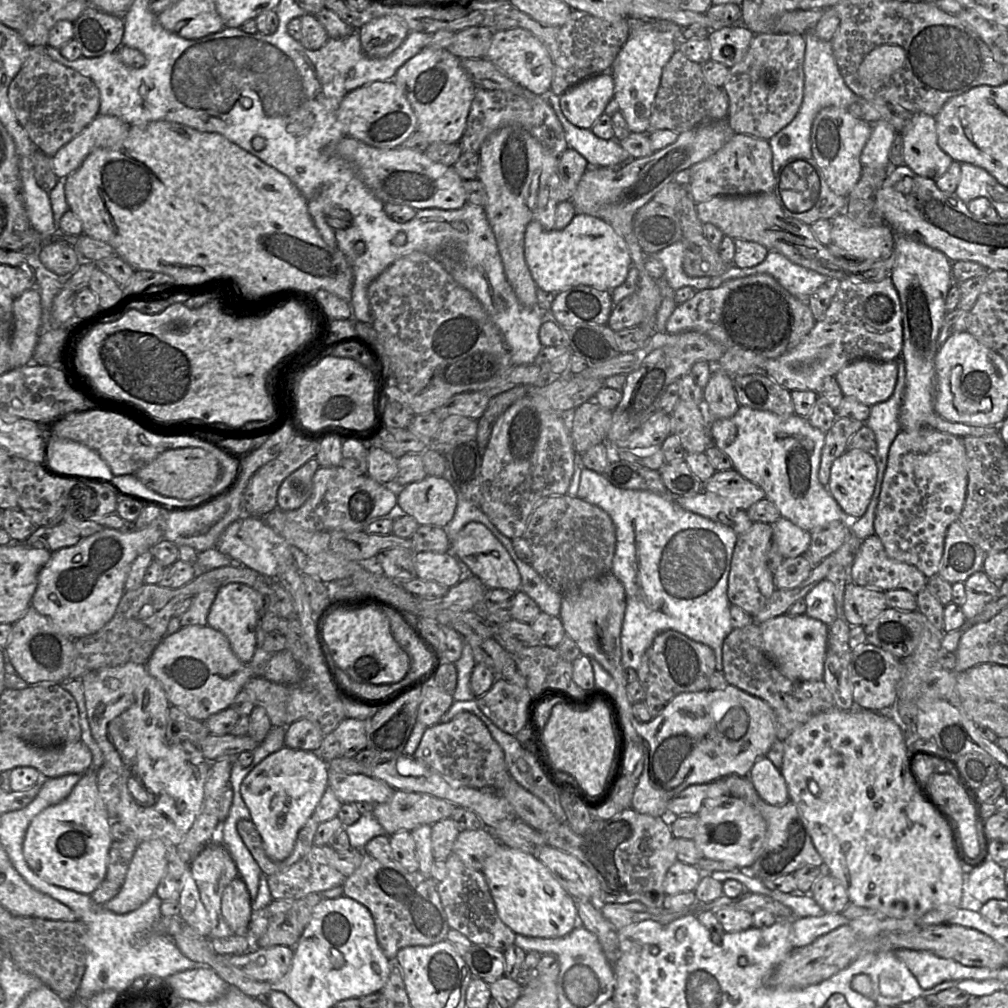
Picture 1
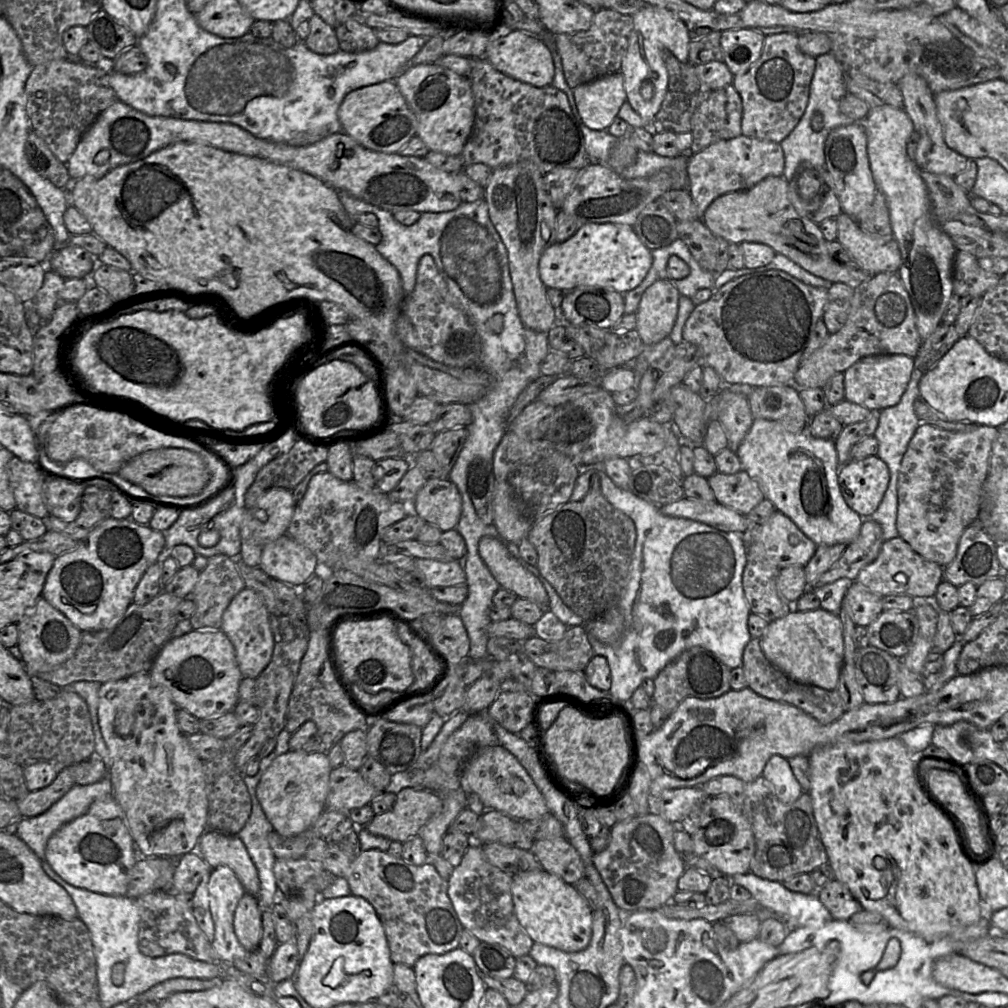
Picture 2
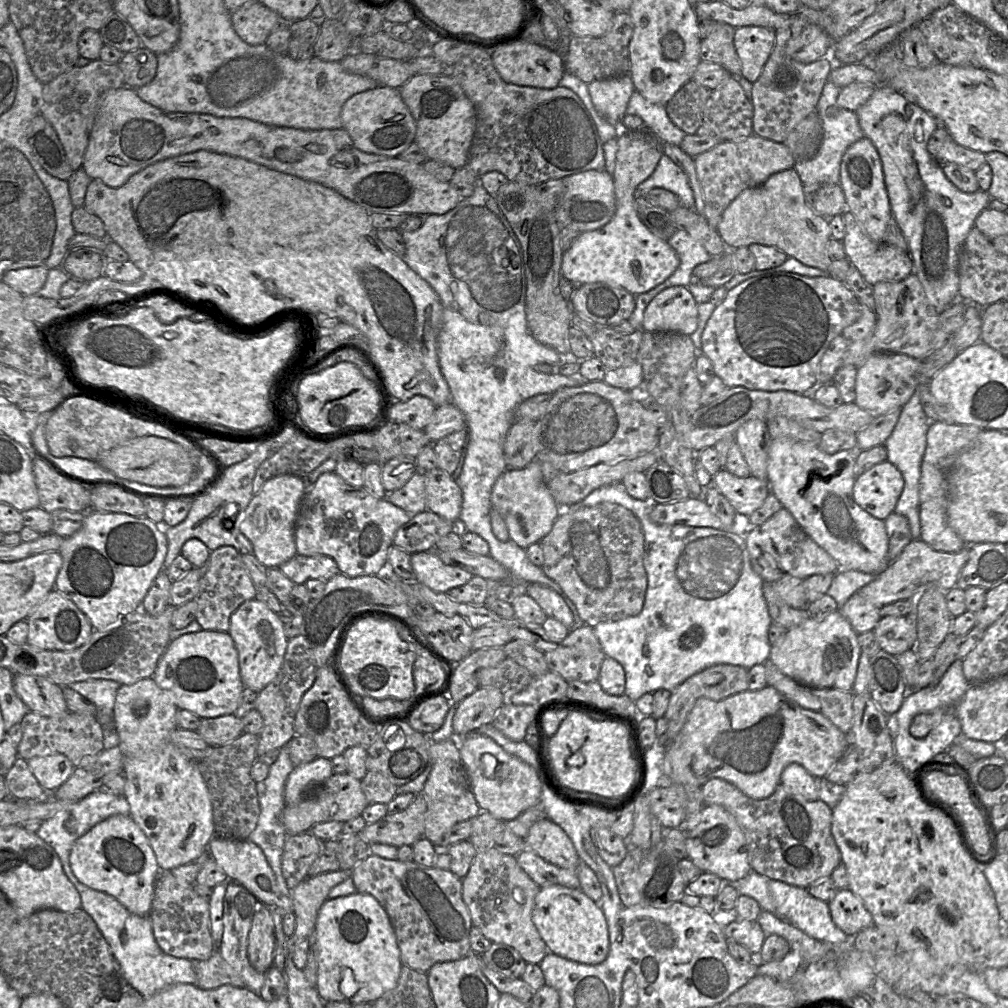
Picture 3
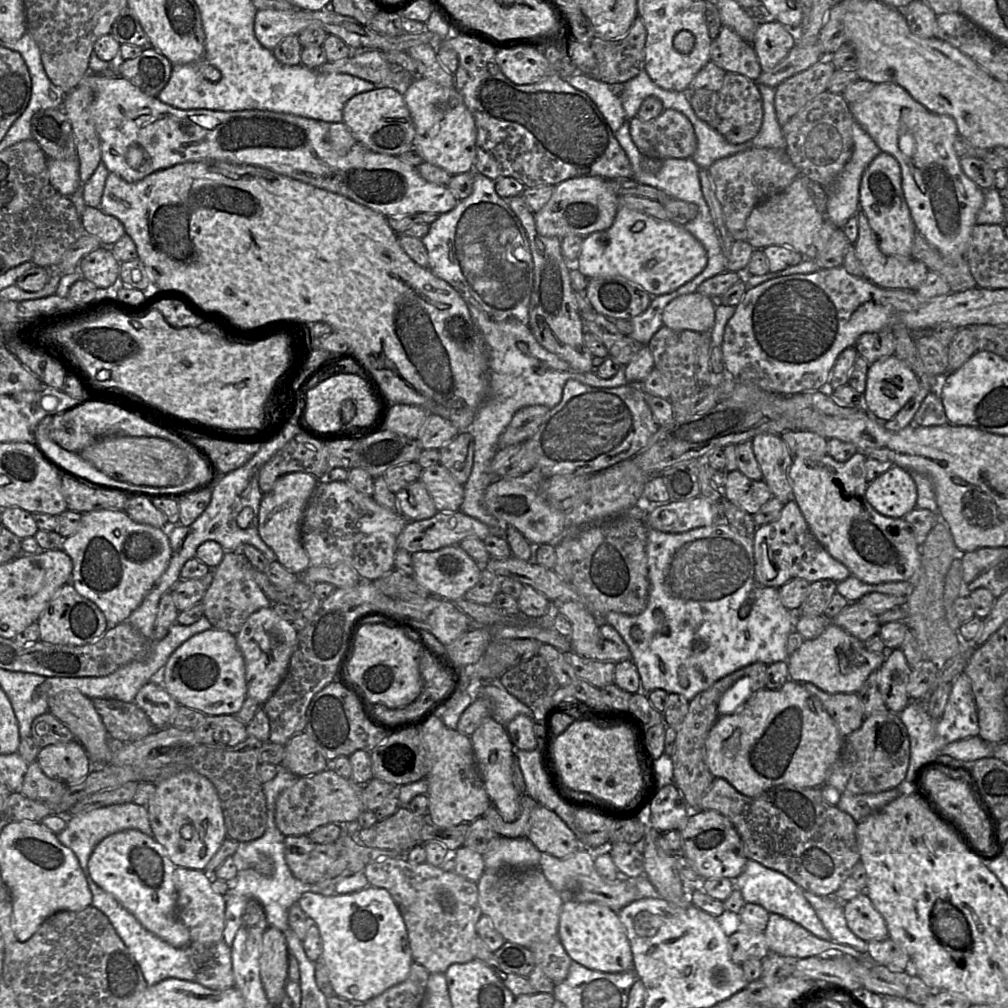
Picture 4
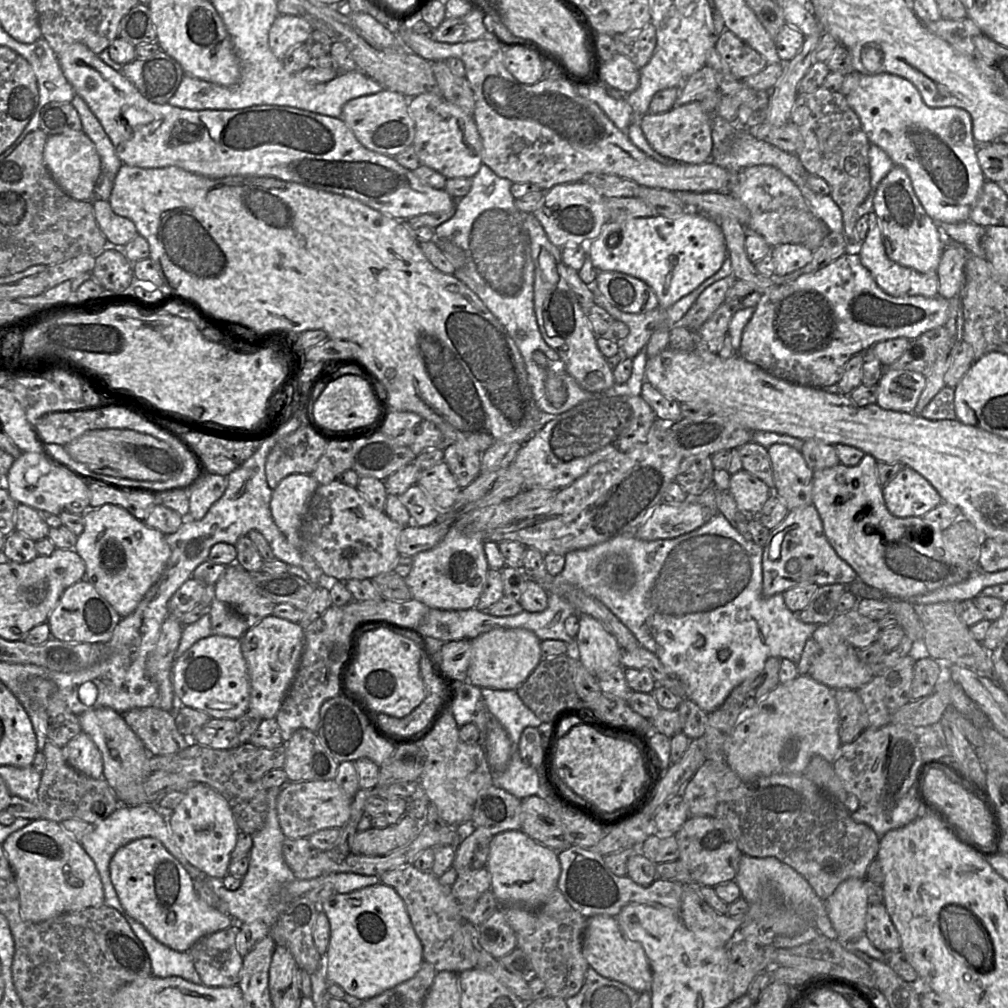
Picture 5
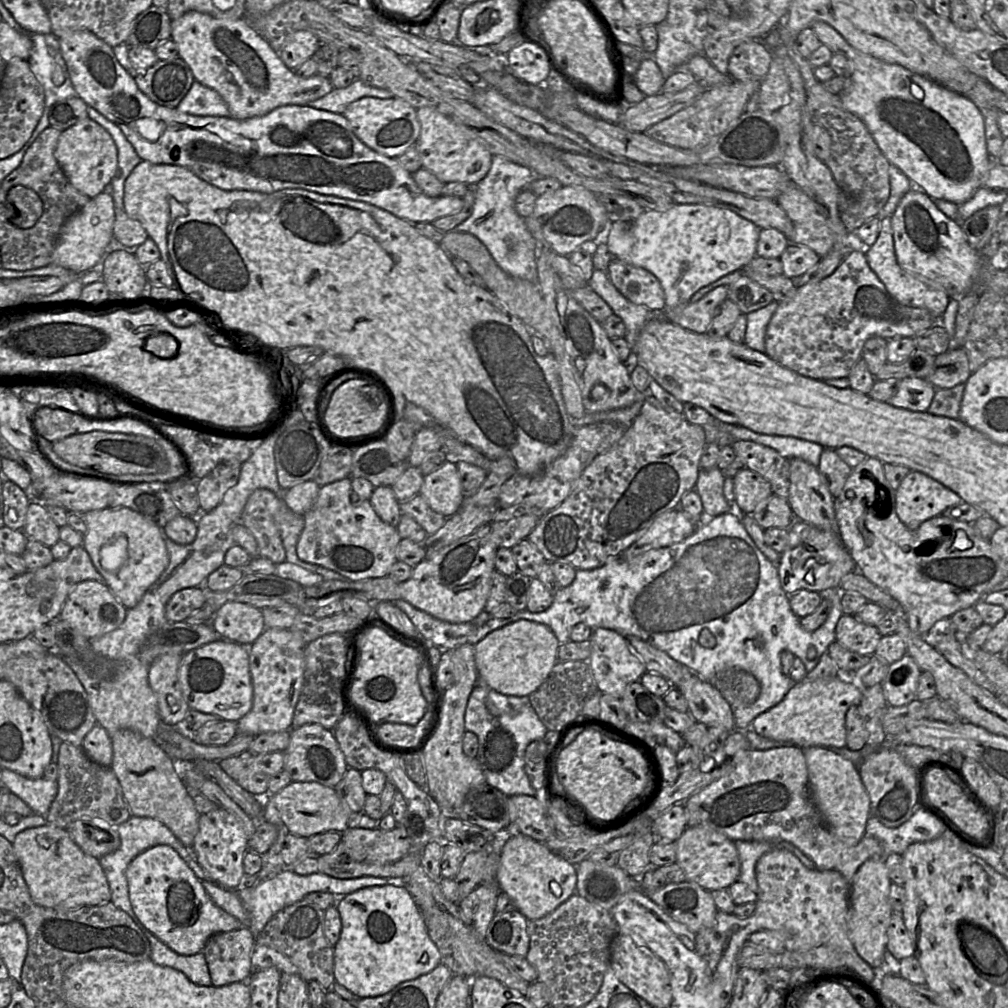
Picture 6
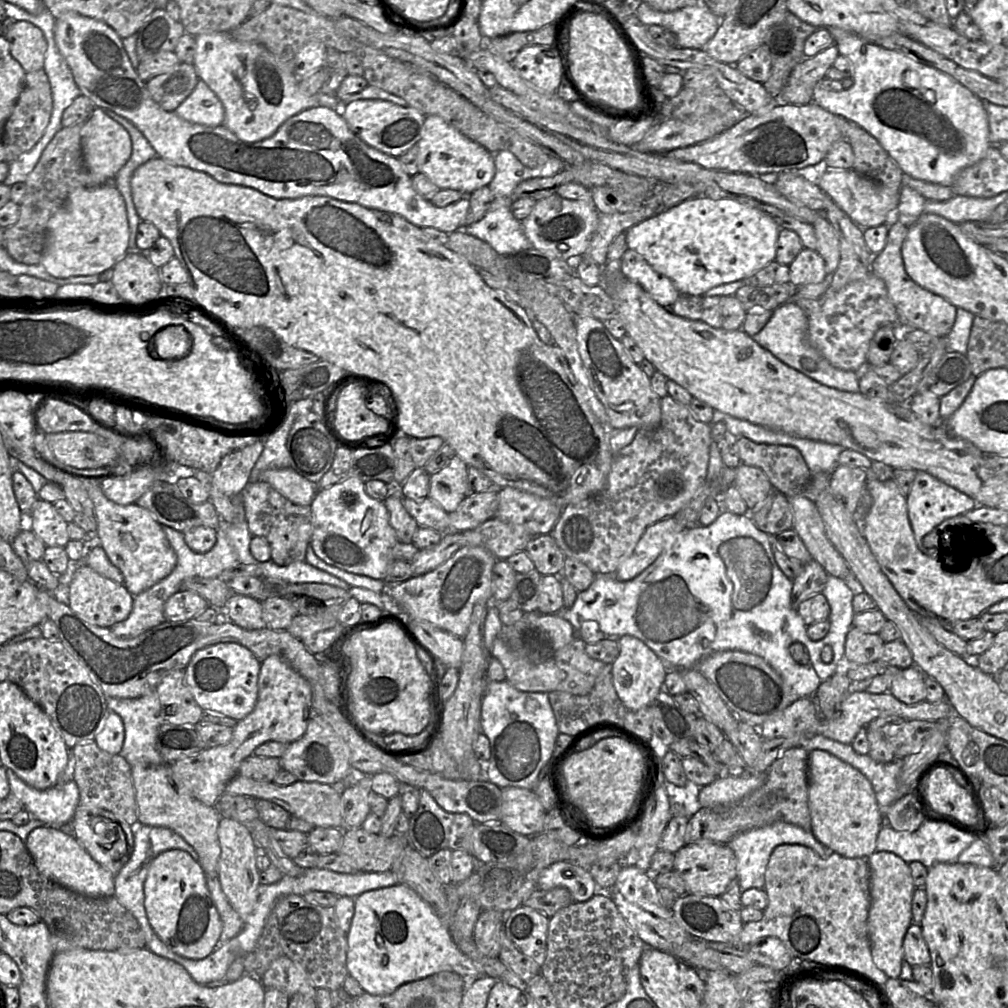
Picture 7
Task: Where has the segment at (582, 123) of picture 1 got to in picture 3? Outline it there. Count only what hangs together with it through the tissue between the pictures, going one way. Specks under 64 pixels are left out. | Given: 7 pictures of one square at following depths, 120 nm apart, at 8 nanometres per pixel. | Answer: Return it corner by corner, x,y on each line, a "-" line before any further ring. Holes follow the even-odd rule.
628,74
593,81
588,84
588,89
595,110
611,124
622,120
634,93

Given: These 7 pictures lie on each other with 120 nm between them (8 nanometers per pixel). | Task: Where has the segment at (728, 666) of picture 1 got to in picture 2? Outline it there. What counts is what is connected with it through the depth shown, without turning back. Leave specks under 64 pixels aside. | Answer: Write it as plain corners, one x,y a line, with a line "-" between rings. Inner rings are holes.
751,638
745,646
741,667
745,674
747,687
755,693
771,700
793,705
803,710
823,725
835,722
846,711
843,701
836,690
826,690
817,686
796,683
773,666
765,657
760,646
760,640
757,638

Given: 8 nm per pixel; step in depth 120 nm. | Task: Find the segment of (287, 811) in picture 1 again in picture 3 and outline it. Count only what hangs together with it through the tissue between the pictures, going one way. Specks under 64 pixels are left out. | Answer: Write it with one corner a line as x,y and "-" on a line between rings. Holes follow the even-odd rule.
319,756
311,762
295,766
285,784
285,804
298,803
307,791
325,782
332,774
331,761

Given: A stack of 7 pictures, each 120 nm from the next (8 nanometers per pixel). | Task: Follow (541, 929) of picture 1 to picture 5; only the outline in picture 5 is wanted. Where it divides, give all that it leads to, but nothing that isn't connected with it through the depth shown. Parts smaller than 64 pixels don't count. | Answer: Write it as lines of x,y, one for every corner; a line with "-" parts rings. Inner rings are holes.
613,916
587,918
582,953
589,966
603,977
621,982
638,993
650,992
652,970
642,945
632,940

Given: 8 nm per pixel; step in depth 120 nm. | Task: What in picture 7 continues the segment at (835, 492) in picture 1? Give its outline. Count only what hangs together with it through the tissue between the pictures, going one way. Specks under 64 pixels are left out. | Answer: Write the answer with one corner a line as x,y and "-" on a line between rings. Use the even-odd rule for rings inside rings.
917,471
910,492
906,496
908,517
914,534
917,547
924,549
923,538
943,521
958,515
964,515
973,510
976,501
960,492
959,490
945,484
927,472

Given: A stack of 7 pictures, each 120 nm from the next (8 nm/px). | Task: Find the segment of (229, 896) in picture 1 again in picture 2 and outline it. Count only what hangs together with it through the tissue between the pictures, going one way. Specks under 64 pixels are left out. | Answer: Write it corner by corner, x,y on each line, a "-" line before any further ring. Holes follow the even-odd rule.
246,893
240,899
234,912
233,929
245,950
258,949
263,935
262,910
255,896

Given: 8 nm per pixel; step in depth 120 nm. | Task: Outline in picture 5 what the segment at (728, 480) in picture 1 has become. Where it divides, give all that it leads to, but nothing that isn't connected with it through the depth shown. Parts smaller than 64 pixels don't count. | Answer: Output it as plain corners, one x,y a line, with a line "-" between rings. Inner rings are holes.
741,469
731,475
728,492
743,513
754,516
762,509
773,491
758,477

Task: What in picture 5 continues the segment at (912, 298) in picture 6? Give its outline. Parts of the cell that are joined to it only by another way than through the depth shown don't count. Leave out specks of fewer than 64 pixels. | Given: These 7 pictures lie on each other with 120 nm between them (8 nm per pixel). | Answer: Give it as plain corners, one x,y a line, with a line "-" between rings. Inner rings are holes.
869,212
865,216
868,222
868,232
862,241
858,256
862,265
870,272
877,285
887,294
895,297
920,295
932,298
938,296
939,285
936,273
920,273
892,261
885,252
880,220
874,212

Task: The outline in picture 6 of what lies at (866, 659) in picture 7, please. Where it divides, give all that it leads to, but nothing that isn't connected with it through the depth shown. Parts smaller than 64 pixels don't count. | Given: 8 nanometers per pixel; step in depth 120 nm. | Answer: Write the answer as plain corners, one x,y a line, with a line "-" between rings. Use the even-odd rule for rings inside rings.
843,614
835,628
836,642
863,656
872,656
881,639
876,626
861,622
856,615

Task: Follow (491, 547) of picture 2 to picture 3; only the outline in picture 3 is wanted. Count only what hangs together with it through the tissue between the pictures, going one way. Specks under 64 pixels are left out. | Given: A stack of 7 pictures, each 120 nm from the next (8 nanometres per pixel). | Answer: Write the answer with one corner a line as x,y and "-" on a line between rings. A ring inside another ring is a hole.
525,583
523,592
532,597
547,617
552,617
568,629
575,628
574,617
564,598
552,589
538,583

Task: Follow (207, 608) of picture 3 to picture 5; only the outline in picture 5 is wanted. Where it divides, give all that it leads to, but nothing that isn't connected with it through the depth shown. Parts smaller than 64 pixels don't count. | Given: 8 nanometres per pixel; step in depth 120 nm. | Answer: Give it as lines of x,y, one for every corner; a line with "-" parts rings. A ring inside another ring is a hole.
237,563
226,566
214,587
215,599
243,616
249,628
272,615
277,605
257,591
251,573

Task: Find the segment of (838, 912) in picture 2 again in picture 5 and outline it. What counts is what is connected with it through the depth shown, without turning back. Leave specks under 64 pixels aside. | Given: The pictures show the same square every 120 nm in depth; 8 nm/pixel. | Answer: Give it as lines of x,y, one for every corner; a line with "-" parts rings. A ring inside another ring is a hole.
884,904
869,905
865,936
874,947
882,952
901,949
900,936

